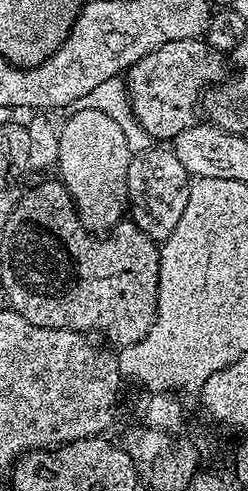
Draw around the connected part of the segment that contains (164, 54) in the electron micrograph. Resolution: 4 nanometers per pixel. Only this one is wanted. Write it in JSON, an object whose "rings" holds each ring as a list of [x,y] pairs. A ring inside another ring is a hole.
{"rings":[[[175,39],[171,43],[163,43],[161,47],[155,47],[143,59],[139,59],[124,74],[123,80],[126,89],[129,90],[129,102],[137,122],[147,131],[147,135],[157,143],[172,142],[173,137],[179,135],[195,123],[193,112],[198,112],[199,102],[203,94],[210,87],[218,84],[226,76],[227,61],[216,49],[209,46],[205,39]]]}

